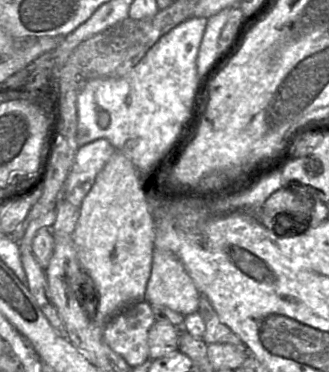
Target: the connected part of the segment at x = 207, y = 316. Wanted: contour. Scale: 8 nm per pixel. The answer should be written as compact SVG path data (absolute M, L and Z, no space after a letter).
M200 294L197 312L200 314L205 322L205 333L202 337L204 342L206 342L207 344L230 343L236 346L243 346L245 350L248 351L248 355L250 354L248 347L243 343L243 341L227 325L221 322L218 314L216 313L210 301L205 295Z

